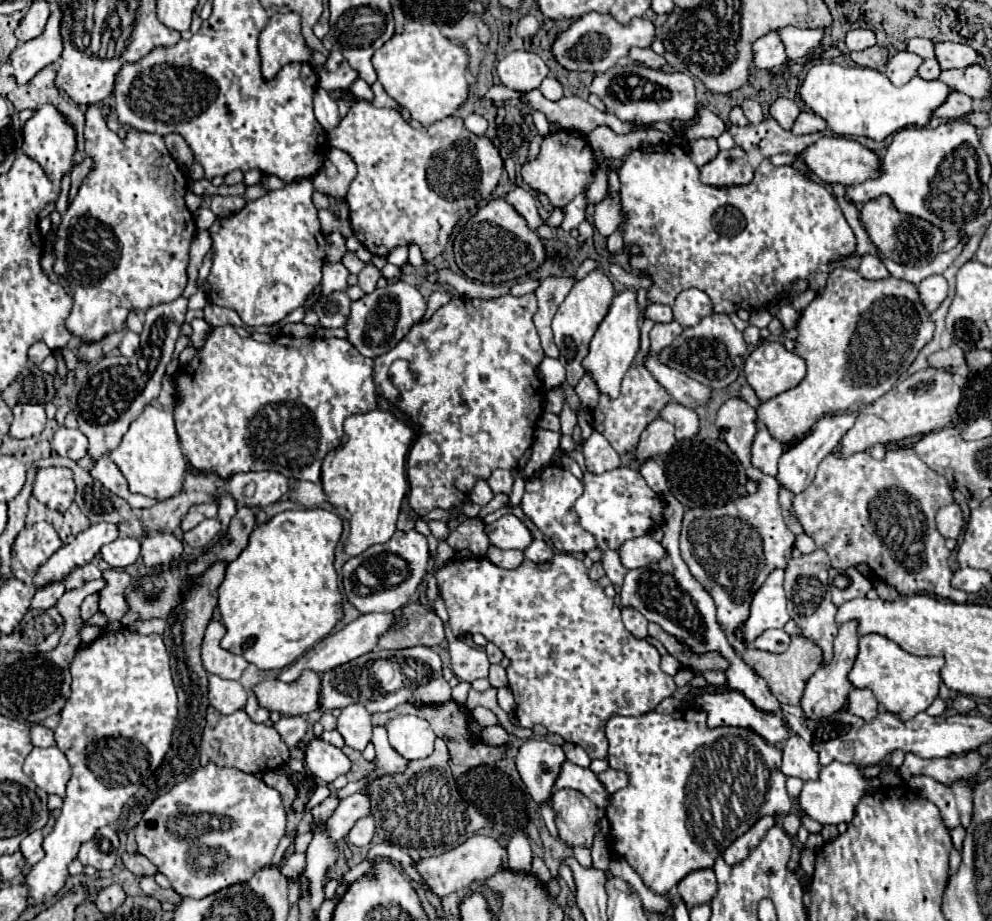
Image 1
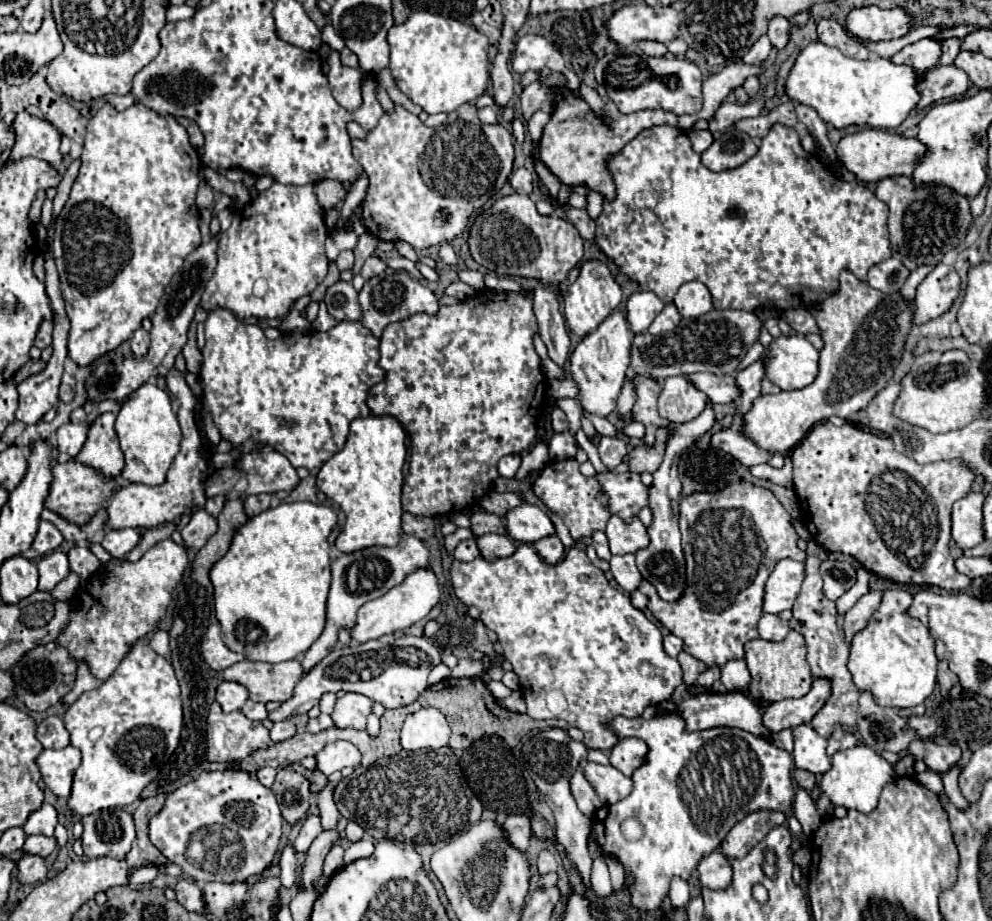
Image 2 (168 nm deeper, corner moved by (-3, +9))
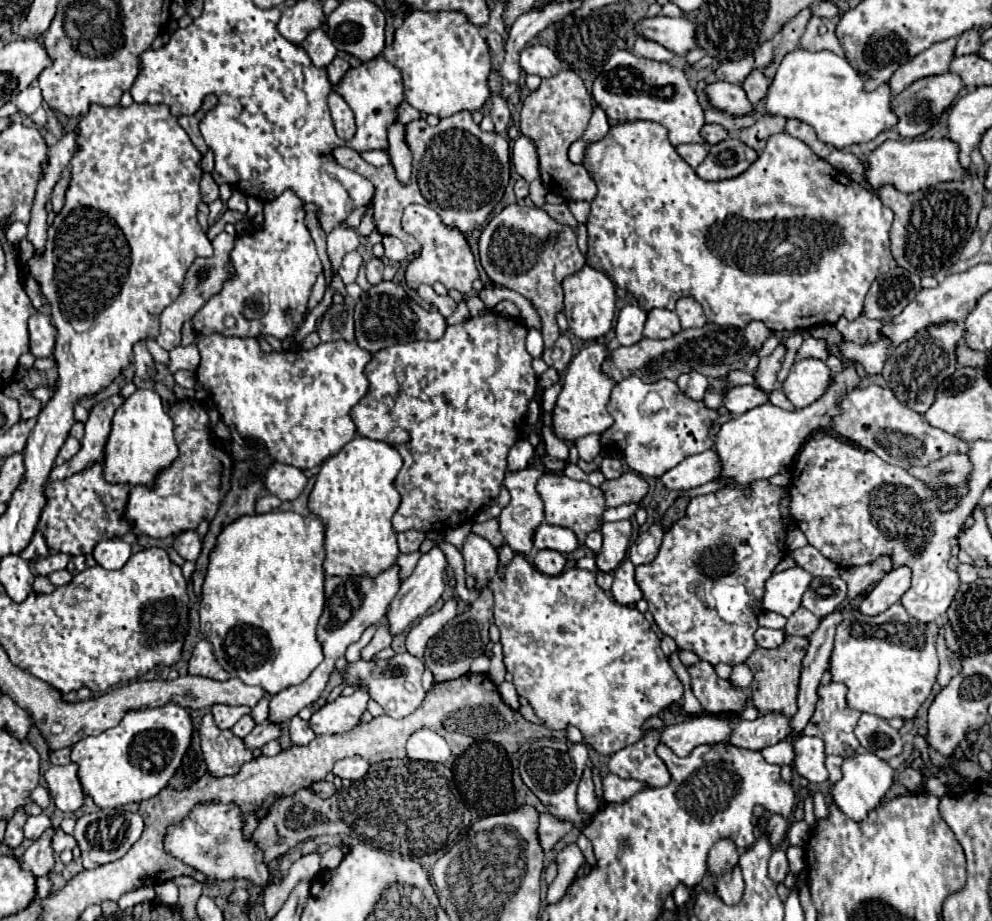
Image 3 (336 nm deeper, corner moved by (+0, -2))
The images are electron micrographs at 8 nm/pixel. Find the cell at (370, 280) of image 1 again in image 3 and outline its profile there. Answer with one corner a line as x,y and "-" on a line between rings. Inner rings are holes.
371,258
371,260
365,264
365,268
367,268
367,280
369,280
369,284
379,284
379,282
383,280
383,268
385,268
383,260

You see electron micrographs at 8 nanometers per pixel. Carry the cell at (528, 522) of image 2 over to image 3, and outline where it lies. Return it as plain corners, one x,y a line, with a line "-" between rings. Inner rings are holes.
541,524
535,532
535,550
549,548
549,550
557,550
561,554
569,554
569,552
575,552
579,546
581,544
579,544
575,532
569,528

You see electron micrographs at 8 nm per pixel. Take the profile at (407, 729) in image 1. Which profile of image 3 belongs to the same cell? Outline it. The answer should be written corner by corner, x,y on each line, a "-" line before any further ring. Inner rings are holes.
417,730
407,740
407,756
411,760
425,760
425,762
445,762
451,756
447,742
431,732
431,730

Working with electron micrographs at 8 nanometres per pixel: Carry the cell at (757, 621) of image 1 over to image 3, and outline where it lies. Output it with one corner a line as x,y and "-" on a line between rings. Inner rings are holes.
799,566
773,574
765,584
763,608
789,618
801,606
801,596
811,580
813,576

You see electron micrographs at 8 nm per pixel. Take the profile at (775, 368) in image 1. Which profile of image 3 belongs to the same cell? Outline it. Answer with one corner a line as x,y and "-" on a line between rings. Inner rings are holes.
801,360
791,366
791,372
783,384
785,396
795,408
805,408
819,400
829,388
833,374
823,360

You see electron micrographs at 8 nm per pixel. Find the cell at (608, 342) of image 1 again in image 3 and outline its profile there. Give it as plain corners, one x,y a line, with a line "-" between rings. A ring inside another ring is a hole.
599,342
587,344
567,366
563,378
563,390
553,408
553,434
559,440
575,442
589,434
605,432
611,426
611,416
607,416
607,400
615,382
601,372
601,364
607,358
607,346

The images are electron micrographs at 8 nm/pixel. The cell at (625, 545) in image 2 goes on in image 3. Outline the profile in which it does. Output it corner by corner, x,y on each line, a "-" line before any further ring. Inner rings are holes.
629,520
607,522
603,524
601,534
603,534
603,548
595,558
597,570
613,572
619,566
619,562
625,558
625,550
631,536
631,522

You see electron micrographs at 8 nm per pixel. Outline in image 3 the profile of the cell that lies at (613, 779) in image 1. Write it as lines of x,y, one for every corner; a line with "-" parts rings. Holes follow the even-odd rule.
648,729
643,740
615,752
609,760
609,770
621,778
633,778
647,782
651,788
667,786
671,774
665,762
657,756
658,732

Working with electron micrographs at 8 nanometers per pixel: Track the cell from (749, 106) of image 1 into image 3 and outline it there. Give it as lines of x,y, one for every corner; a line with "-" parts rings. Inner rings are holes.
753,68
741,86
743,86
743,90
747,92
749,102
751,102
753,106
757,106
757,104
765,98
765,94
767,94
769,78
767,78
759,68

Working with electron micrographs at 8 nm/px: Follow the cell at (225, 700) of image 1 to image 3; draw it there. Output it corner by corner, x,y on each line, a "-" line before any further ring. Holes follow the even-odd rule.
215,704
211,706
211,714
215,718
215,724
221,728
221,730
227,730
227,728
233,728
241,716
249,714
251,708
249,706
223,706
223,704

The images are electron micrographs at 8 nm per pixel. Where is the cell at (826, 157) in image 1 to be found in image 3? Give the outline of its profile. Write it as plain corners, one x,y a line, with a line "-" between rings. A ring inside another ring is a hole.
913,138
899,142
885,142
867,156
867,184
879,188
883,184
893,184
901,192
919,192
923,188
935,186
939,182
963,180
969,172
959,164
959,144
949,138

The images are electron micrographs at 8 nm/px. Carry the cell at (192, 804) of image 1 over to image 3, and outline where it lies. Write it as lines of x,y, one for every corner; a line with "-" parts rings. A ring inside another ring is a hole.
199,804
183,822
171,826
167,830
165,836
165,848
179,860
183,860
185,864
193,866
195,870
201,870
207,874
207,878
217,878
217,880
233,880
235,876
239,878
249,878
253,880
257,886
267,888
269,884
269,870
263,864
263,854
259,852
259,848
255,844
251,844
251,840
243,840
243,818
239,816
239,808
235,808
233,804

